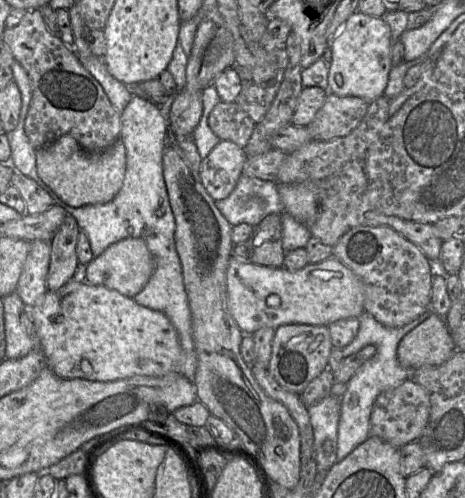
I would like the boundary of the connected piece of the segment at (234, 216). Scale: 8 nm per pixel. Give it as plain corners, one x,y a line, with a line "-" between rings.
244,174
231,194
217,200
216,206
232,226
247,223
255,227
270,214
286,212
280,200
278,182

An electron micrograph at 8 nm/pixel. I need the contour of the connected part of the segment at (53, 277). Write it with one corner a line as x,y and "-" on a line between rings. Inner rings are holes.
67,214
51,240
47,291
57,290
74,278
83,279
83,266
80,266
76,253
80,231
77,220

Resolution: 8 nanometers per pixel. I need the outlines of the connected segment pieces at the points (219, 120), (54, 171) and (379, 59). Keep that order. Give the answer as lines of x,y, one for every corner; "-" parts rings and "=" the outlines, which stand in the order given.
220,101
209,116
211,130
221,139
245,148
257,123
236,102
=
62,135
50,144
36,150
39,177
67,205
104,204
110,202
123,185
126,173
126,149
119,138
108,149
91,153
83,149
70,135
=
354,12
332,40
328,85
332,94
355,96
369,104
383,96
391,63
391,30
383,17

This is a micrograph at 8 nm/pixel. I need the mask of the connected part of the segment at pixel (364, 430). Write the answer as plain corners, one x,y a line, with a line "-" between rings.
431,309
427,310
417,319
397,328
384,326
366,312
359,317
360,326
358,333
350,344
341,349
343,356
349,357
355,355
367,345
374,345
377,352
347,382
346,391
341,396
341,415
338,425
336,451
337,463
344,460
357,446
364,443
371,435
370,415
378,395
384,391
400,386
404,381
411,378
412,370
402,367
398,362
397,348
402,338
426,320
431,312
434,311

